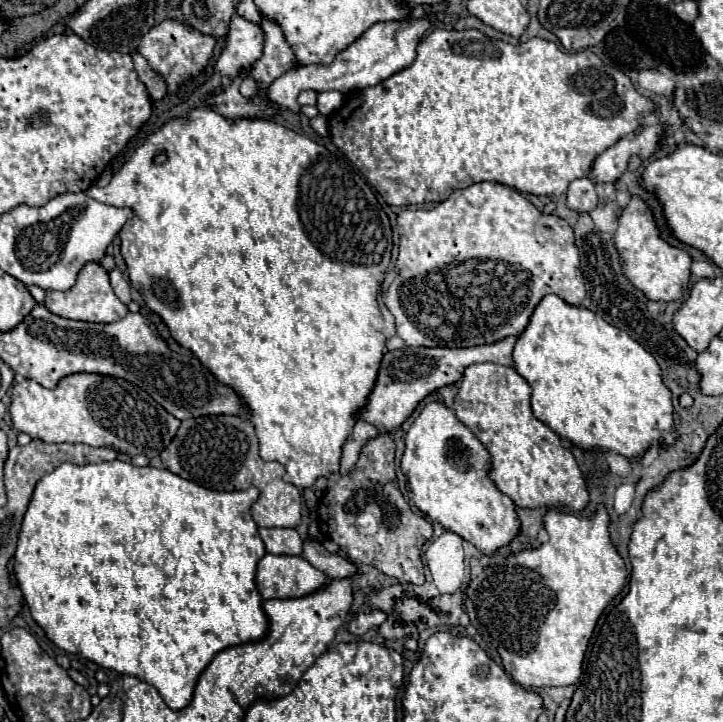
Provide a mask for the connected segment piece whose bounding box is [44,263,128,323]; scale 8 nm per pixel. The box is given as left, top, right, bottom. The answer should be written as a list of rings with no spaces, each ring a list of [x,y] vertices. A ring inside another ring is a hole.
[[[86,263],[86,267],[78,273],[76,285],[70,291],[46,291],[44,305],[60,317],[88,323],[114,323],[128,313],[128,307],[114,295],[108,273],[98,263]]]

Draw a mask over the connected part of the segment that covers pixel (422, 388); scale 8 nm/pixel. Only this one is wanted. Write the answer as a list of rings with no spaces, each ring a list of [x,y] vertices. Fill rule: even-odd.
[[[506,337],[494,345],[478,345],[474,349],[442,349],[442,347],[410,347],[398,351],[386,351],[380,363],[378,379],[370,391],[366,405],[358,411],[358,419],[374,425],[382,433],[390,433],[400,427],[416,409],[416,405],[434,389],[456,383],[462,379],[462,371],[472,363],[492,361],[498,365],[512,365],[512,349],[516,337]]]

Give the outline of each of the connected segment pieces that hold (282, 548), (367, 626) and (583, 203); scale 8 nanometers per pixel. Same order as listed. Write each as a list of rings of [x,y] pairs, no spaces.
[[[258,529],[268,553],[276,555],[300,555],[302,537],[296,529]]]
[[[370,611],[370,613],[358,613],[348,621],[348,631],[352,635],[362,637],[366,631],[370,631],[372,627],[378,627],[382,621],[386,619],[386,613],[382,611]]]
[[[584,177],[584,179],[574,179],[568,187],[568,199],[566,205],[574,211],[592,211],[598,205],[598,197],[594,191],[594,183]]]

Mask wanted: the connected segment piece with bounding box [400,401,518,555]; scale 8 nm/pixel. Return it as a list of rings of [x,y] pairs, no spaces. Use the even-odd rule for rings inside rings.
[[[438,401],[424,405],[420,415],[410,425],[404,441],[406,441],[406,449],[404,449],[400,467],[402,467],[402,473],[408,477],[408,485],[412,491],[410,501],[430,521],[436,521],[442,527],[446,527],[448,531],[458,533],[462,539],[472,541],[486,555],[490,555],[498,547],[510,543],[518,535],[518,517],[516,517],[514,503],[510,501],[510,497],[500,493],[496,489],[496,485],[490,481],[490,477],[486,475],[488,467],[490,467],[488,451],[472,435],[472,431],[456,419],[456,415],[450,407],[446,407],[444,403],[438,403]]]

